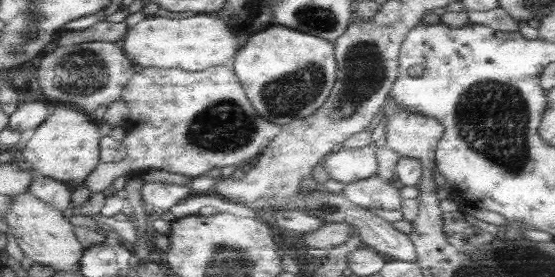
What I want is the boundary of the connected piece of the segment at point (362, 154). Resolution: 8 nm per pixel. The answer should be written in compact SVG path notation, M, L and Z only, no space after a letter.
M373 143L362 148L343 147L337 153L326 155L321 163L323 174L344 184L368 179L378 173L378 157Z

